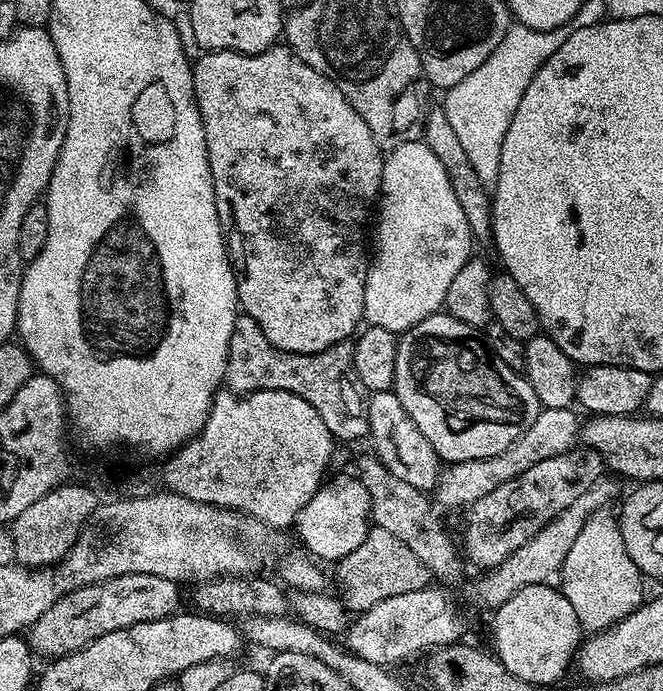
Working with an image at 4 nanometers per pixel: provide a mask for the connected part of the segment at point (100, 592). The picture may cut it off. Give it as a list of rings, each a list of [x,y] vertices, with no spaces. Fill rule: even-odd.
[[[122,574],[101,584],[82,586],[58,598],[27,629],[28,647],[33,653],[40,655],[41,652],[47,658],[68,656],[114,630],[173,615],[181,607],[180,588],[177,581],[158,578],[154,574]]]

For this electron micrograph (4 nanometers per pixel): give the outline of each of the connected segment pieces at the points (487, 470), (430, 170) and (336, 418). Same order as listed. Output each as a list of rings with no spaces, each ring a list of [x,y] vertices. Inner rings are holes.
[[[541,408],[538,418],[530,422],[530,430],[526,430],[522,438],[510,442],[510,446],[506,446],[502,454],[494,454],[494,458],[449,463],[436,481],[435,503],[441,509],[467,509],[468,505],[478,502],[478,498],[486,498],[490,490],[498,490],[502,482],[510,482],[510,478],[530,470],[530,466],[538,466],[538,462],[546,462],[546,458],[554,458],[558,454],[566,454],[577,443],[582,427],[581,417],[576,417],[574,413],[572,408]]]
[[[423,139],[406,142],[385,155],[378,212],[379,208],[376,253],[371,253],[364,279],[364,320],[371,326],[382,326],[382,330],[399,334],[422,322],[422,318],[443,309],[450,281],[473,255],[474,241],[470,226],[466,226],[466,214],[462,214],[462,206],[450,187],[450,177],[442,167],[442,162],[438,162],[434,150],[430,150]]]
[[[240,314],[234,322],[234,330],[230,330],[223,383],[227,391],[236,396],[249,396],[262,390],[286,390],[298,394],[298,398],[306,398],[306,402],[322,414],[326,430],[330,430],[337,441],[360,440],[368,436],[368,401],[354,370],[351,343],[335,344],[314,354],[283,352],[262,334],[262,326],[258,326],[254,318]]]

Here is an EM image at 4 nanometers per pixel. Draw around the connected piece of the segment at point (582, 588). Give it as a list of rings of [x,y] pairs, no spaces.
[[[612,510],[590,514],[558,571],[559,578],[560,591],[570,606],[574,606],[580,627],[588,634],[611,628],[640,607],[646,599],[645,577],[641,576],[638,566],[634,566],[630,554],[626,554],[620,522],[617,513]]]

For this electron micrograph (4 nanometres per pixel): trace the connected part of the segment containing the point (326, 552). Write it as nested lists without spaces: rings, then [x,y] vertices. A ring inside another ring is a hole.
[[[355,475],[336,476],[332,480],[331,477],[325,479],[314,498],[310,498],[306,506],[302,506],[294,532],[300,535],[305,548],[303,551],[309,557],[320,562],[338,562],[346,554],[350,554],[350,550],[358,550],[358,546],[362,546],[370,527],[371,515],[370,494],[359,478]]]

